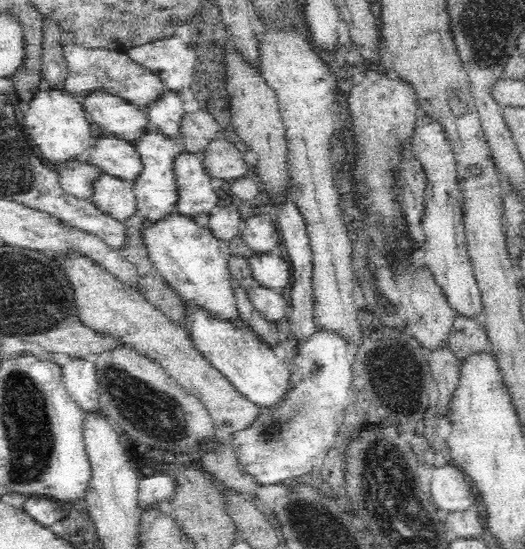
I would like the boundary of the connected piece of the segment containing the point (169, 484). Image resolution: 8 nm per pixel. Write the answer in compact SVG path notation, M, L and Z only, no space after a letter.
M149 472L139 478L137 504L140 509L148 510L156 501L170 500L176 491L176 475L170 472Z

